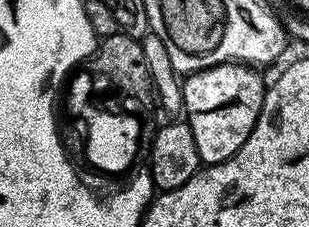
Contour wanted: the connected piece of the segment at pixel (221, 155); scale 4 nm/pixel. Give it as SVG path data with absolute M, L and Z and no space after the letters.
M227 61L197 73L189 73L183 78L183 112L186 114L190 131L194 131L194 147L198 147L198 155L205 166L217 165L230 159L240 150L242 143L246 143L246 139L262 111L266 88L266 81L263 81L256 73L259 72L253 66Z

